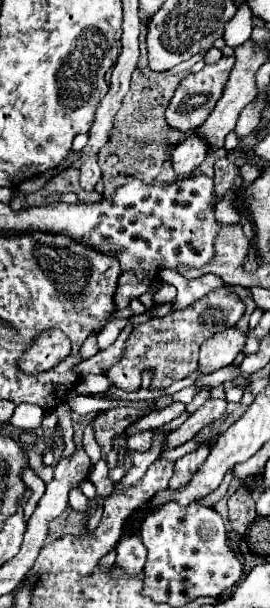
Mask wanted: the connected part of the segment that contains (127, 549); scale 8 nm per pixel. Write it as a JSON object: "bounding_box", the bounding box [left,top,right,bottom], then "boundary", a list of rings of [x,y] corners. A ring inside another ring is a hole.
{"bounding_box":[116,536,146,576],"boundary":[[[124,536],[118,546],[116,546],[116,562],[118,568],[122,568],[124,572],[130,572],[132,576],[136,576],[138,572],[142,572],[144,562],[146,562],[146,548],[140,540],[140,536]]]}

